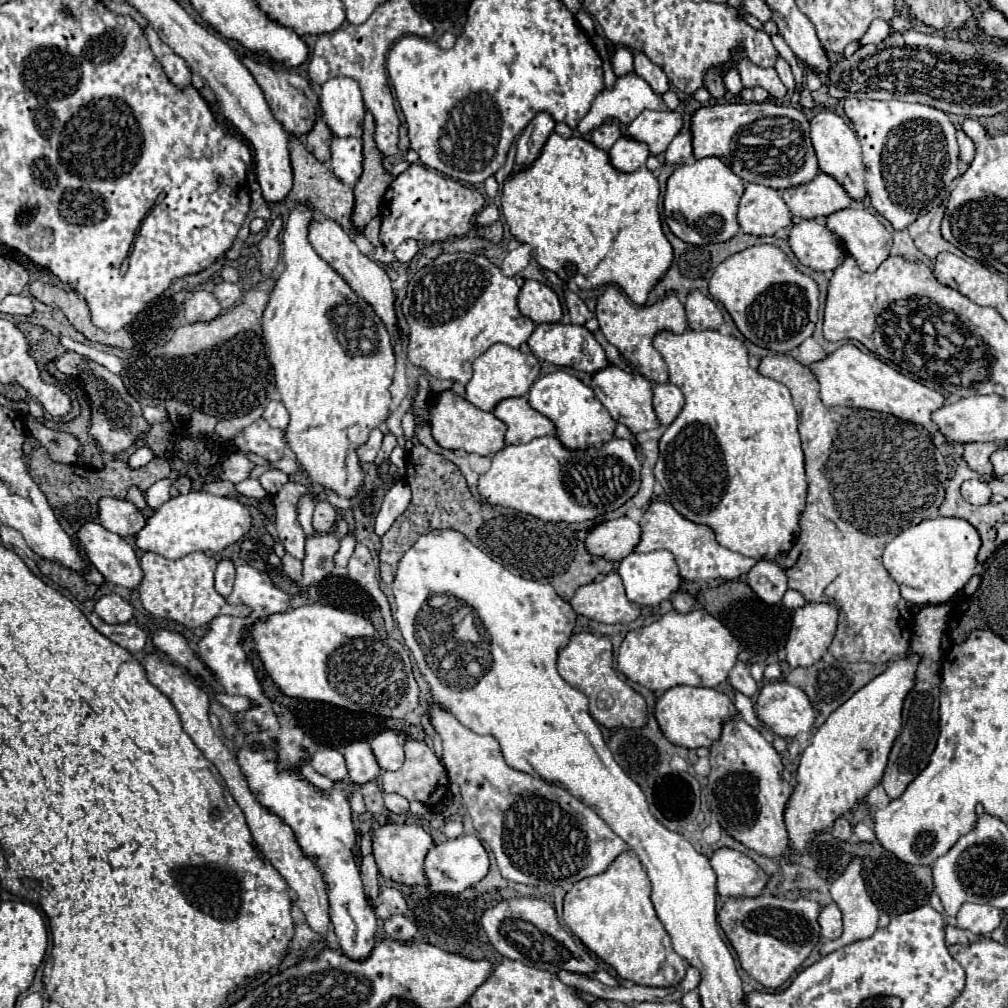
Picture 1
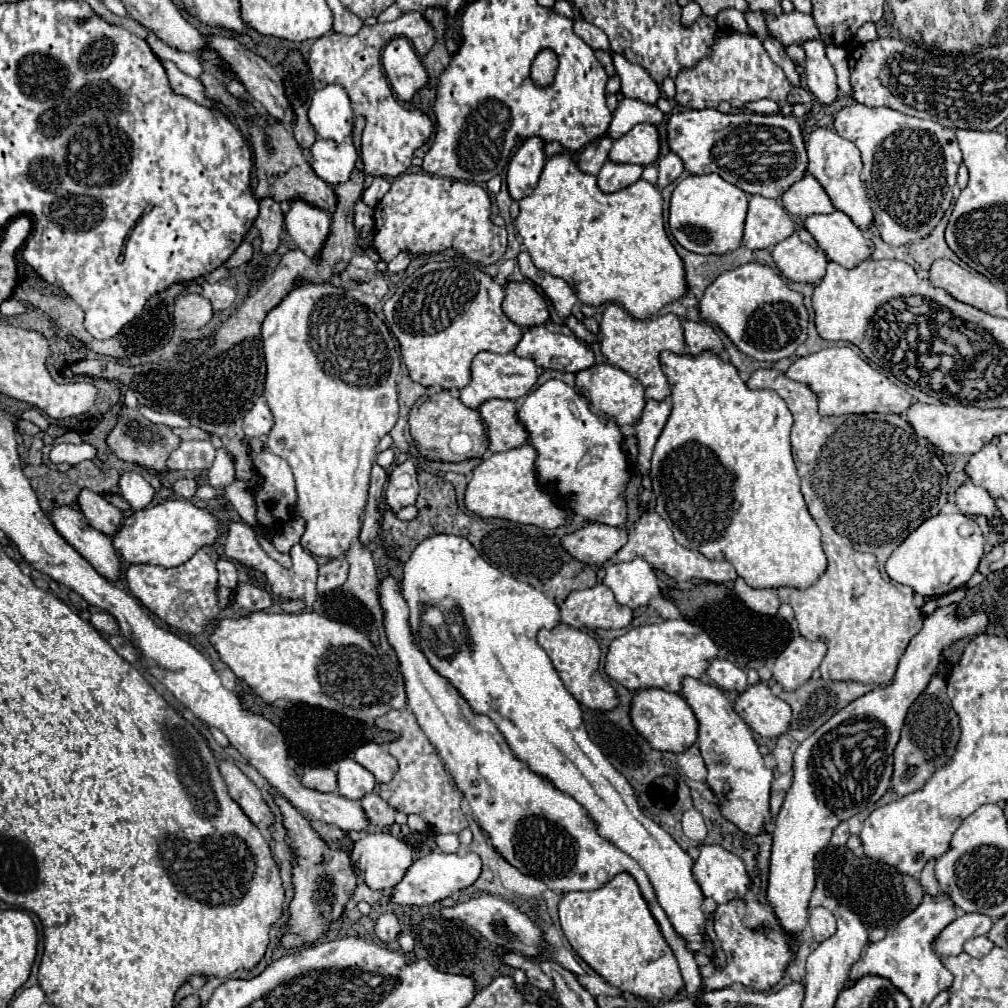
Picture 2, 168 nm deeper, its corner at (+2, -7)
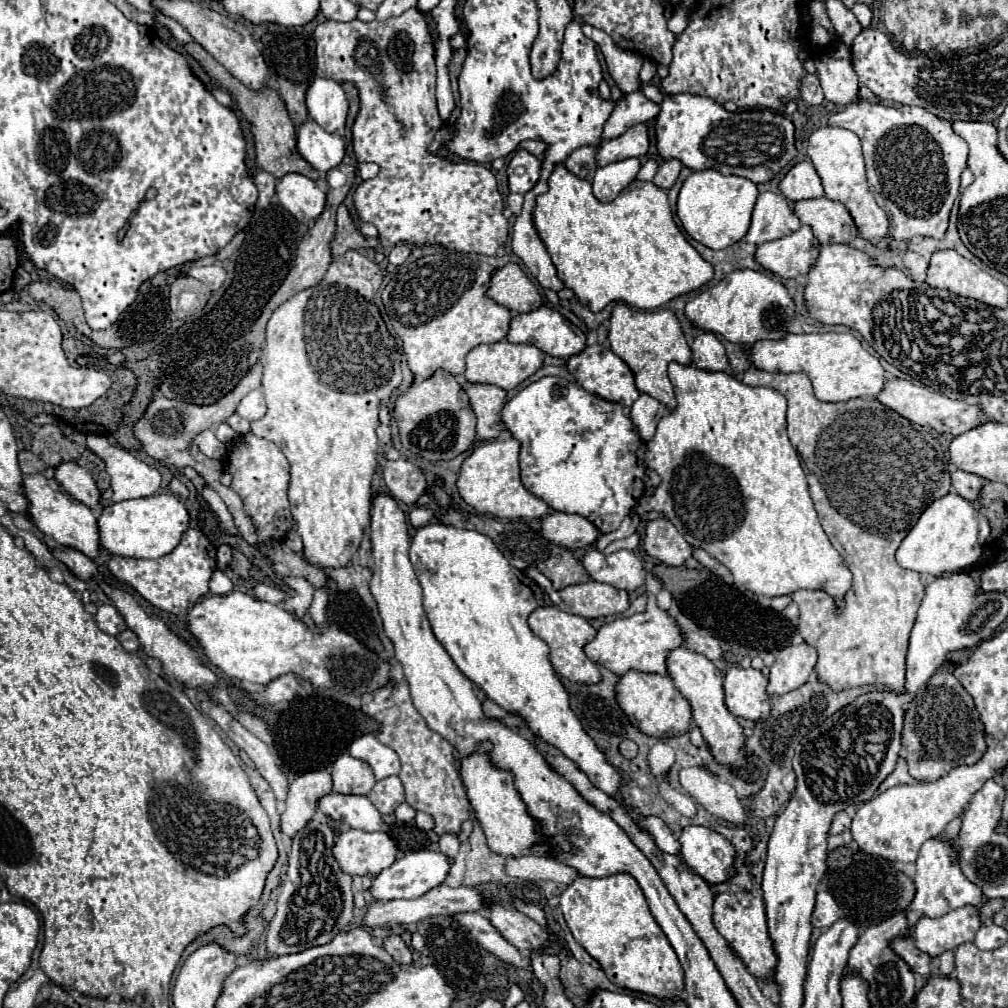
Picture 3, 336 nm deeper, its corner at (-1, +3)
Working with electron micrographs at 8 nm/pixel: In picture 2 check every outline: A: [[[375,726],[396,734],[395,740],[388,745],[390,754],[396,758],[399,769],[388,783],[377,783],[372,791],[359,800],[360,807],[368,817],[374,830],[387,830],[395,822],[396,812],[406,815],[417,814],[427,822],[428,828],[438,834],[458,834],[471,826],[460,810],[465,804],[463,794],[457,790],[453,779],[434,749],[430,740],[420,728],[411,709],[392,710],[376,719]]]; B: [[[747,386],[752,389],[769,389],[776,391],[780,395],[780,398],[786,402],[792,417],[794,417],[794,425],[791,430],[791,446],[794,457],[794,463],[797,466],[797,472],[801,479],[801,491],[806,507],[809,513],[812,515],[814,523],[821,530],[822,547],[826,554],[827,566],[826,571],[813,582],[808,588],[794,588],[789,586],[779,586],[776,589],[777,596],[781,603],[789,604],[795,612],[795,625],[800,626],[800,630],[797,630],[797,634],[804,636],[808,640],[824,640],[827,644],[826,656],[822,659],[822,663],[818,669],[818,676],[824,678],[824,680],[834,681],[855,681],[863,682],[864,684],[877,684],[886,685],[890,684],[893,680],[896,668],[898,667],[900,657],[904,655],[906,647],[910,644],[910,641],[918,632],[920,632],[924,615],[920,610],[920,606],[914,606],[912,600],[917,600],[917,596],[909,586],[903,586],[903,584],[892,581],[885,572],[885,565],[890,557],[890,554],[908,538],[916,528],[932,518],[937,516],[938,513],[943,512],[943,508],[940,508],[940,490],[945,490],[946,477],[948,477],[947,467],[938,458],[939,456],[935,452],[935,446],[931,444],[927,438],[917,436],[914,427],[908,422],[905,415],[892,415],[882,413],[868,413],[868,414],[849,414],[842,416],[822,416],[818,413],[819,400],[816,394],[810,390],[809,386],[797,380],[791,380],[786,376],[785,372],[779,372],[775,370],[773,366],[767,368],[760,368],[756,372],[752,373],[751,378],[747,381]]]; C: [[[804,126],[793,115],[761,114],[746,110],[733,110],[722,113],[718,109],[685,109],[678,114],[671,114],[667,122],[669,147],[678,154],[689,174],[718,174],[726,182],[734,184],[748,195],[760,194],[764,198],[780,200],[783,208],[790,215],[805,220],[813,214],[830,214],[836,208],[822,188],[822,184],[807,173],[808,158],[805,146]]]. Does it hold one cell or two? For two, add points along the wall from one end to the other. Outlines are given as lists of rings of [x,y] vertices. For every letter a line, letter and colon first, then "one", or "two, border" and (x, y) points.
A: two, border (375, 790), (386, 802), (397, 811)
B: one
C: two, border (807, 173), (796, 181), (780, 199)

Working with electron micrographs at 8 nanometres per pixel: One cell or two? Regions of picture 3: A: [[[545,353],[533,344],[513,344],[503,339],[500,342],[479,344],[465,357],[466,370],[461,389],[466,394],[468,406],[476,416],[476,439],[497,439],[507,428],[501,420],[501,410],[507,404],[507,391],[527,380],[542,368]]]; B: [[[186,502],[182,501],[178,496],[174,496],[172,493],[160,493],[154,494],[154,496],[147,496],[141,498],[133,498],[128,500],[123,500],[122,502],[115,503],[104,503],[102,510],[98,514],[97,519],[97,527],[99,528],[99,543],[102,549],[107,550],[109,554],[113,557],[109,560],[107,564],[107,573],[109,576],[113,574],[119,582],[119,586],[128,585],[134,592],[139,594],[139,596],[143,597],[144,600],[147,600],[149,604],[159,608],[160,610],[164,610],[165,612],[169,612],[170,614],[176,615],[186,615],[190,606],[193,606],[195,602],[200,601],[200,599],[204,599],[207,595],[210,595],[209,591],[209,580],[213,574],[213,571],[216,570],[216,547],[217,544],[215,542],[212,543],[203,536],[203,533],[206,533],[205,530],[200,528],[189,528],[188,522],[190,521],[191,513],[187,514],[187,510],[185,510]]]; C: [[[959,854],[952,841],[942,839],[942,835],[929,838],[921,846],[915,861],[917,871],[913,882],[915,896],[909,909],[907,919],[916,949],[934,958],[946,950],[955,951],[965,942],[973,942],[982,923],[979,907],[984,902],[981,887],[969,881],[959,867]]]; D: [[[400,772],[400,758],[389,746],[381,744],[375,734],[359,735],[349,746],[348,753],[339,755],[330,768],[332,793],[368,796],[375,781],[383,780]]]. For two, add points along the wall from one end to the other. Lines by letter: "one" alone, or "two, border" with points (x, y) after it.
A: two, border (463, 381), (491, 383), (502, 387), (506, 391)
B: two, border (188, 528), (182, 532), (179, 541), (172, 549), (159, 557), (113, 556)
C: two, border (978, 907), (967, 904), (951, 909), (937, 917), (924, 915), (911, 928)
D: two, border (347, 753), (362, 759), (370, 767), (376, 780)

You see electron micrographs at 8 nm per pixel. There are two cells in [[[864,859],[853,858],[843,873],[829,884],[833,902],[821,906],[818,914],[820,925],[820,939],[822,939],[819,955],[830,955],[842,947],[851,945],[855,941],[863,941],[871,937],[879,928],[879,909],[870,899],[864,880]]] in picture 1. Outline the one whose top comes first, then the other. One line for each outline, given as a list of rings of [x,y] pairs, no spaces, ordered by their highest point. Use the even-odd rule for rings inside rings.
[[[853,858],[845,870],[843,870],[843,873],[829,884],[832,900],[842,913],[843,932],[837,939],[822,941],[819,950],[819,955],[821,955],[821,957],[830,955],[830,953],[851,945],[855,941],[868,939],[868,937],[871,937],[879,928],[880,912],[879,909],[877,909],[877,905],[873,903],[867,893],[863,871],[864,859]]]
[[[834,902],[821,906],[820,914],[818,914],[818,923],[822,941],[837,939],[837,937],[842,935],[842,913]]]

